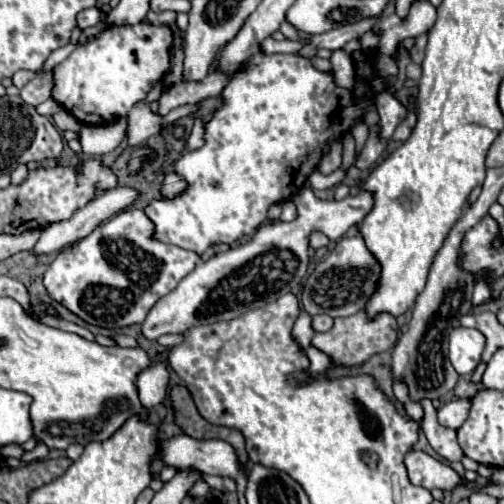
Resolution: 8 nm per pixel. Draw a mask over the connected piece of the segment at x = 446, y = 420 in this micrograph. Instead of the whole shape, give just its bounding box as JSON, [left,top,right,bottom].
[438,397,472,429]

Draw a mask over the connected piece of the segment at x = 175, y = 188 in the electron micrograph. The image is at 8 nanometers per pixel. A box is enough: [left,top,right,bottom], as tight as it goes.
[158,173,188,199]

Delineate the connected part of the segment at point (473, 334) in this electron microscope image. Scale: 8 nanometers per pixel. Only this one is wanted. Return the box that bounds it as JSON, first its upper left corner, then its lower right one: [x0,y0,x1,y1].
[450,327,484,375]

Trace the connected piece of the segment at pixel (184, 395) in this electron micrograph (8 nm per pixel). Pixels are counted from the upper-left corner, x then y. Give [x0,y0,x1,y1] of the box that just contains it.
[170,387,248,463]

